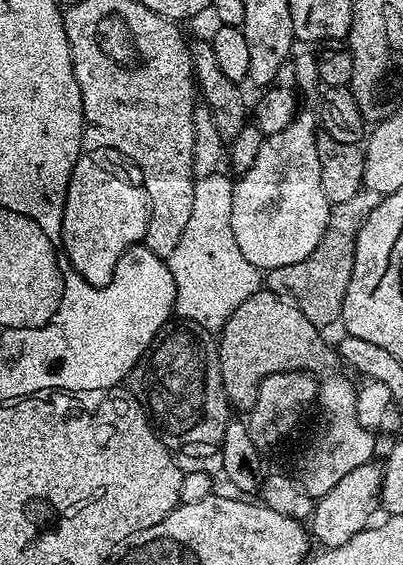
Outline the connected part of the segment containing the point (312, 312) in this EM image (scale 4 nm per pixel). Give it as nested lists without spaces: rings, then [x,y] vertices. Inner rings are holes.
[[[363,187],[351,195],[351,199],[332,206],[325,234],[323,239],[319,239],[319,247],[315,247],[315,251],[311,251],[311,255],[302,261],[274,264],[274,269],[264,274],[264,288],[299,307],[301,314],[312,325],[324,327],[332,321],[340,322],[347,283],[351,283],[351,271],[355,263],[355,239],[359,235],[359,227],[363,227],[367,215],[375,211],[381,199],[382,194]]]

